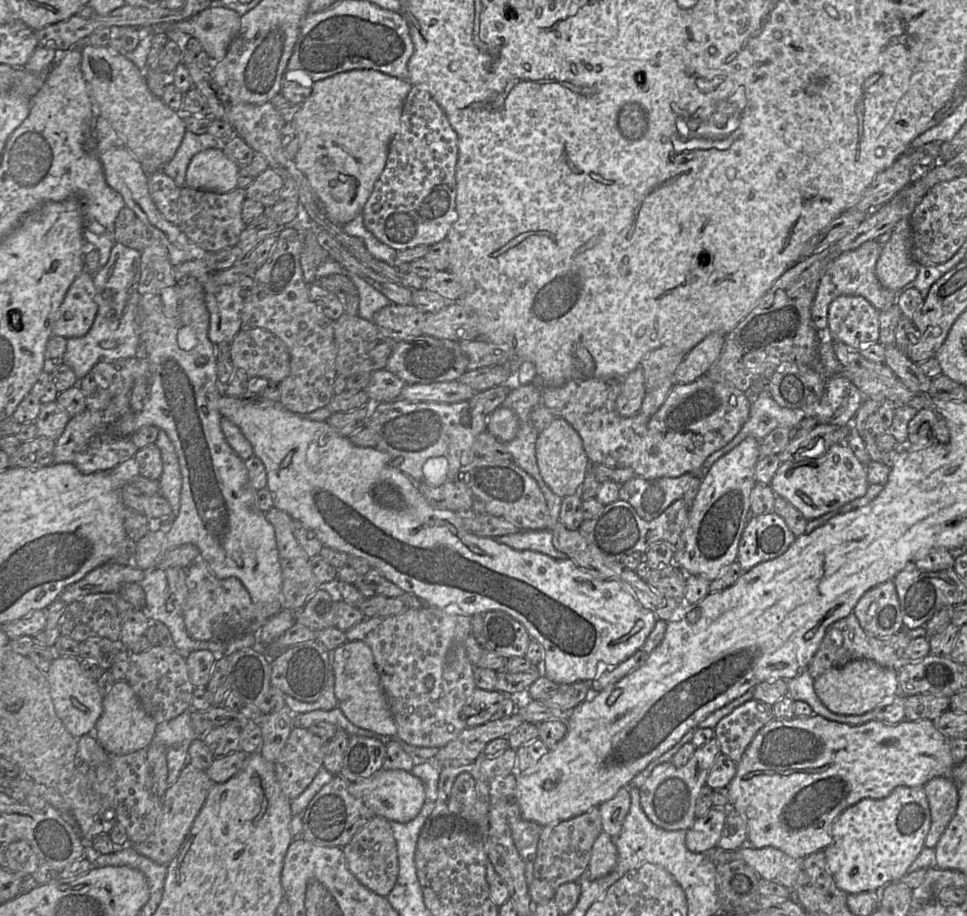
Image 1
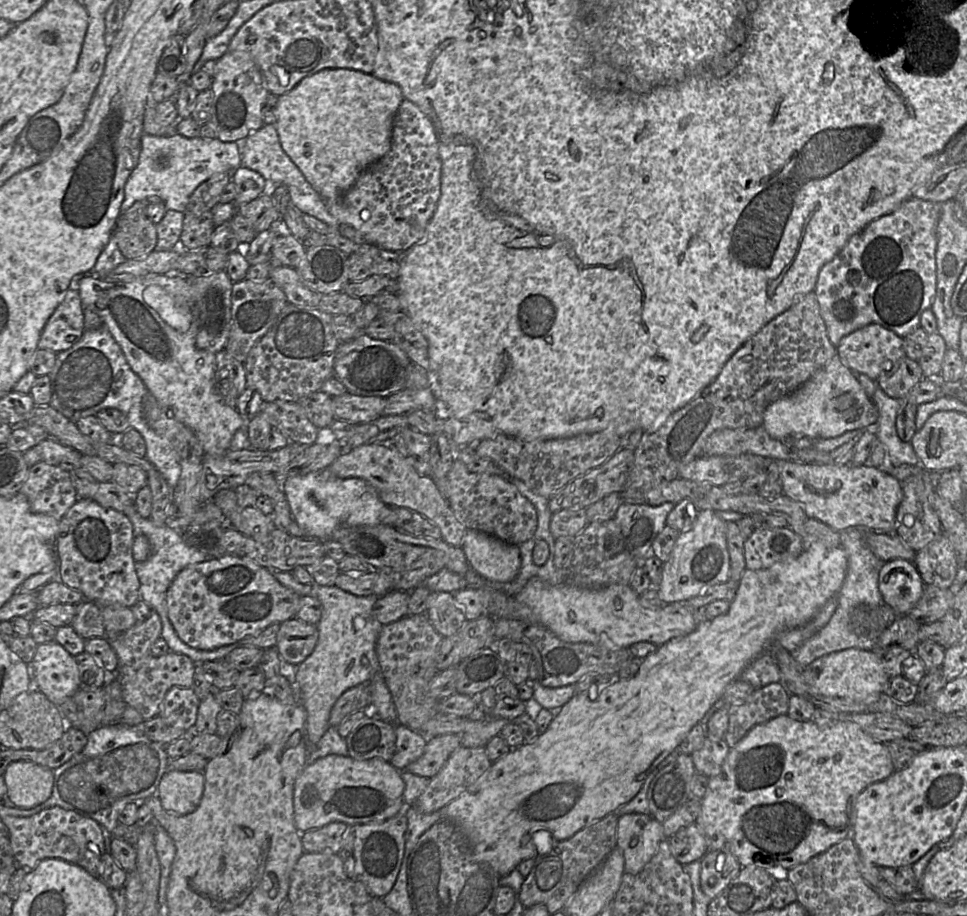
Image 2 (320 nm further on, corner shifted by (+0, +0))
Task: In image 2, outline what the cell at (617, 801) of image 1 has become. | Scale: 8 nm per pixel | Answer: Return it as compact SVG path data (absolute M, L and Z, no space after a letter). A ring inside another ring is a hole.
M629 813L618 817L617 847L623 851L625 872L640 873L664 838L662 823L650 814Z

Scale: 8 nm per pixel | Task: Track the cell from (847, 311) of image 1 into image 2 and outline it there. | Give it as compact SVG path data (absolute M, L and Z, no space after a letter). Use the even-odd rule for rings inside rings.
M879 324L866 325L844 336L836 349L841 362L854 374L865 374L874 381L893 375L906 357L903 338Z

